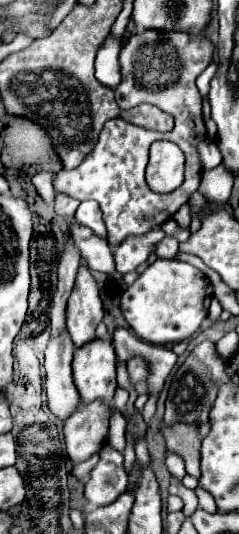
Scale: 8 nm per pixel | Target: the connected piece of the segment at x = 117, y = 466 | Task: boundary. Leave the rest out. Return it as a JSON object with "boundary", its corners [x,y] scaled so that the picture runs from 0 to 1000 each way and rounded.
{"boundary":[[[435,831],[418,839],[418,861],[377,884],[377,899],[351,910],[351,929],[393,948],[469,944],[502,925],[527,921],[536,891],[510,869],[510,850]]]}

